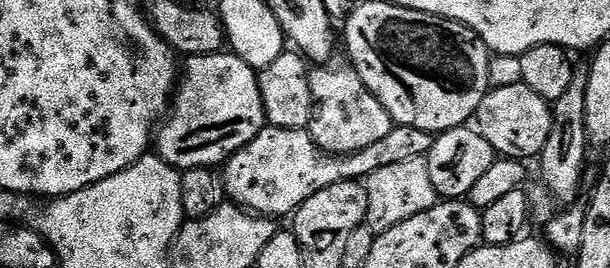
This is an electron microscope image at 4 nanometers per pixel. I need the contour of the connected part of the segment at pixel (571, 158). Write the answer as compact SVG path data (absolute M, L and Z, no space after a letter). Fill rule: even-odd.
M576 68L573 75L573 83L569 83L569 88L565 90L565 95L557 99L551 106L551 118L553 127L549 131L549 139L545 139L543 152L537 158L539 169L543 172L543 185L547 188L547 193L555 201L560 201L560 206L567 207L579 193L579 184L583 181L583 168L587 165L587 149L589 142L587 139L587 128L585 127L585 89L587 87L588 70L586 68Z

